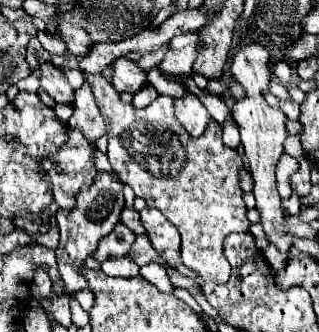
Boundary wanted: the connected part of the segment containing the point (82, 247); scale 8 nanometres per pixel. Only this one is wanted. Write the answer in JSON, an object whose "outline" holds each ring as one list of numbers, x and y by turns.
{"outline":[[99,171,99,177,95,177,95,185,91,185,91,189,83,189,83,193,79,193,75,207,71,211,59,211,57,213,57,223,61,229,61,241,55,249,55,253,57,253,59,273,65,281,65,293,75,293,75,291,87,287,87,281,79,273,79,267,85,263,85,259,89,255,93,255,101,237,111,233,111,229,119,223,123,207,125,207,123,183,117,179,117,173]]}

